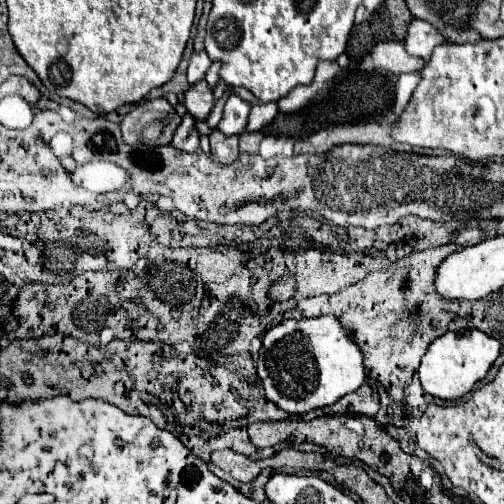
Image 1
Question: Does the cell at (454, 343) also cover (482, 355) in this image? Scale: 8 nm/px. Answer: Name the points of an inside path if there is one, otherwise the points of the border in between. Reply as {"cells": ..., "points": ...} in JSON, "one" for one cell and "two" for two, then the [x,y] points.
{"cells":"one","points":[[465,350]]}

